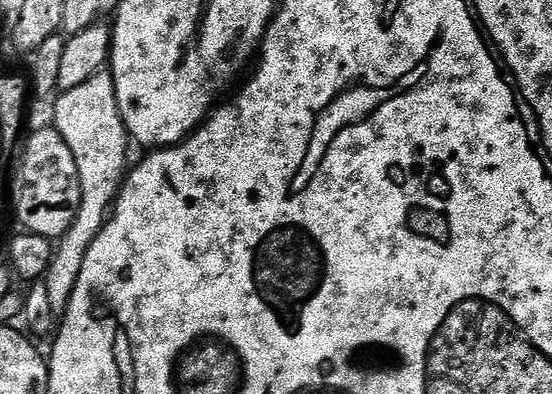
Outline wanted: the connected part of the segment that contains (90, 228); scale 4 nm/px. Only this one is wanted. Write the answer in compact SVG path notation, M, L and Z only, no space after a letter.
M101 72L93 76L93 80L85 80L85 84L78 88L62 91L54 99L54 106L53 128L65 140L65 144L69 144L69 152L73 152L73 160L77 160L77 172L81 180L81 208L77 212L77 220L73 220L69 232L58 239L51 263L41 282L49 295L49 305L53 307L53 312L56 316L61 316L67 311L73 288L77 288L81 264L85 264L85 256L93 240L97 240L101 228L107 222L115 199L119 196L119 188L128 173L129 135L117 108L117 88L110 73Z

